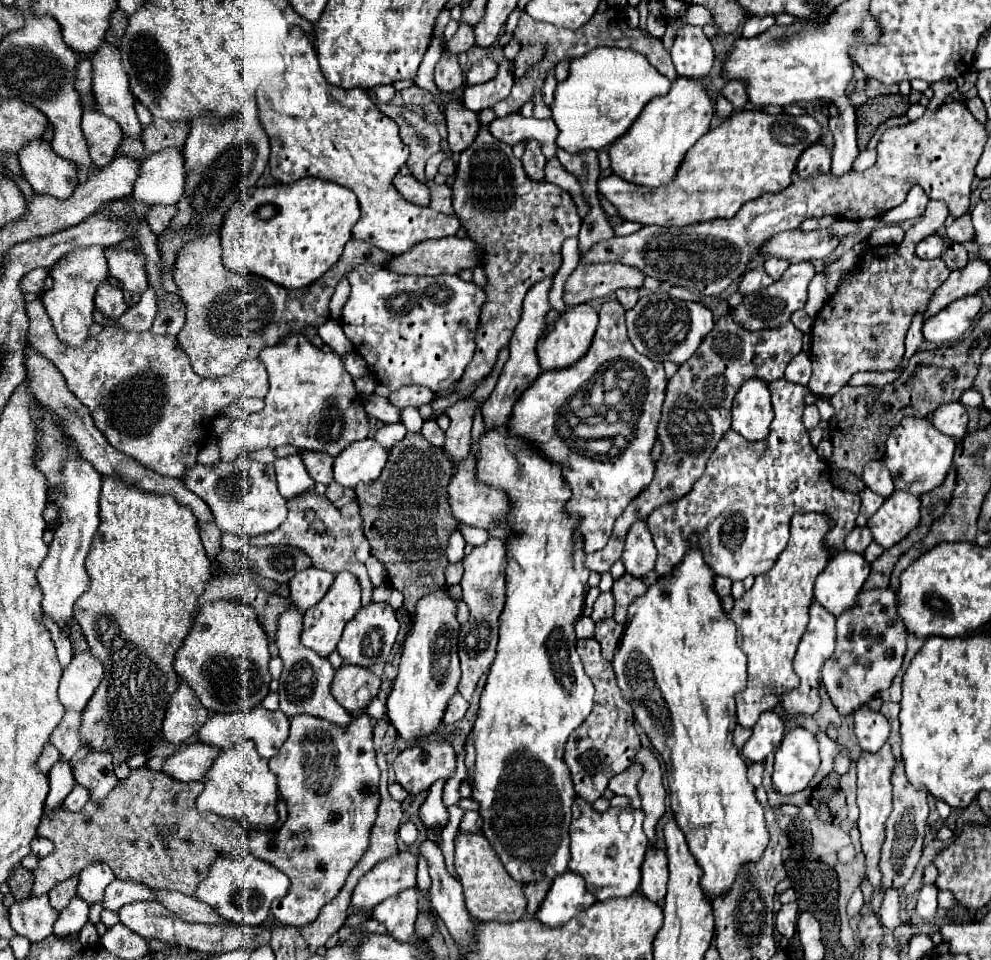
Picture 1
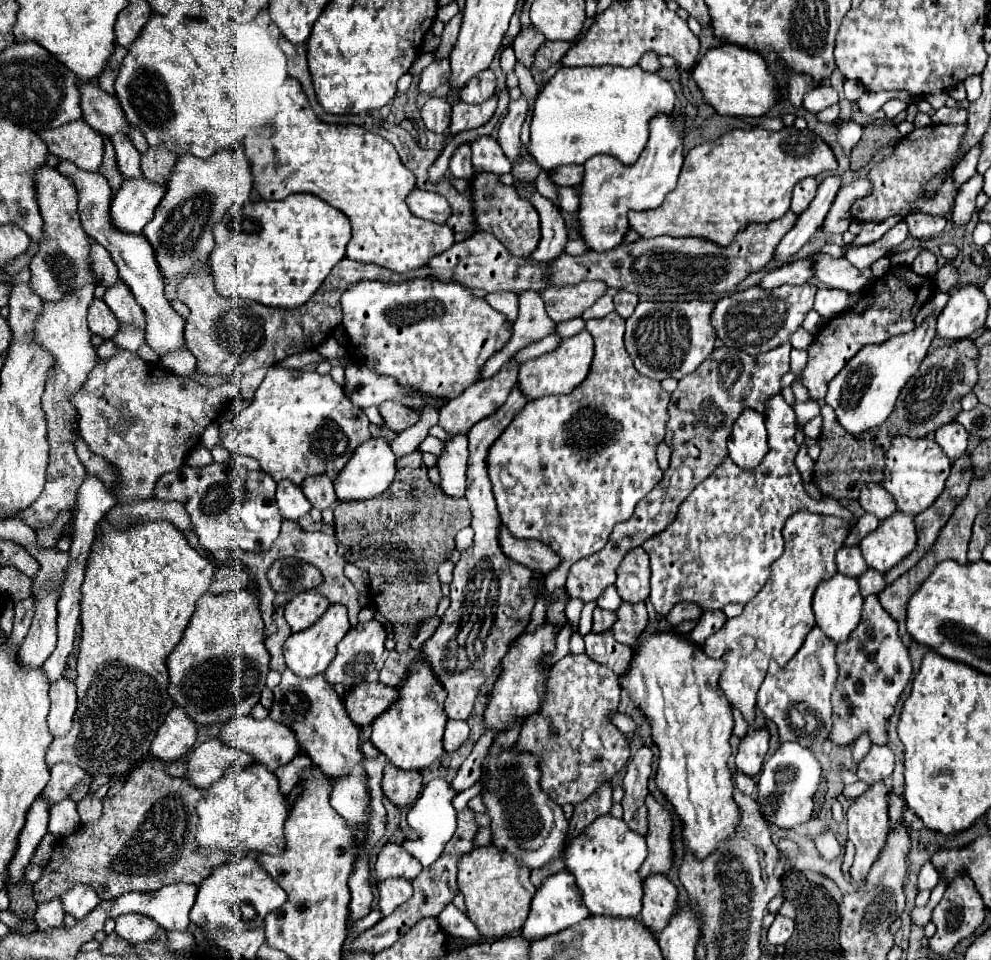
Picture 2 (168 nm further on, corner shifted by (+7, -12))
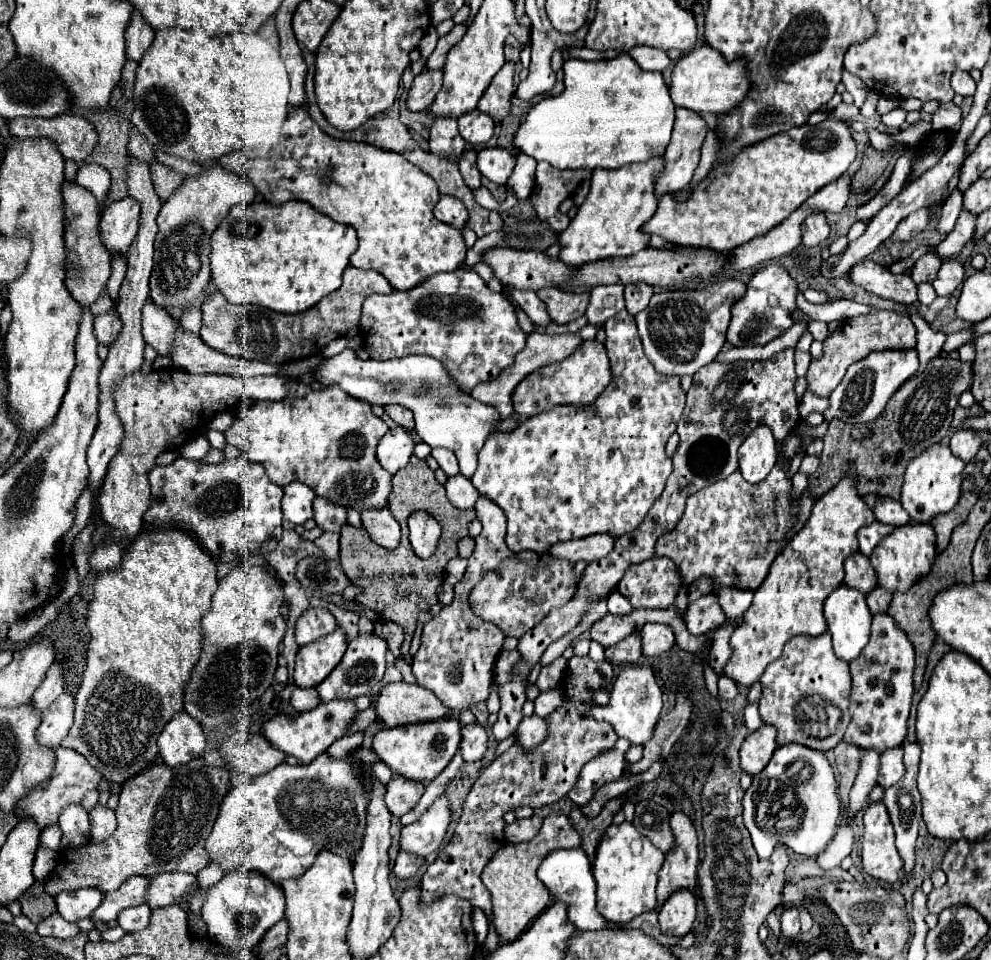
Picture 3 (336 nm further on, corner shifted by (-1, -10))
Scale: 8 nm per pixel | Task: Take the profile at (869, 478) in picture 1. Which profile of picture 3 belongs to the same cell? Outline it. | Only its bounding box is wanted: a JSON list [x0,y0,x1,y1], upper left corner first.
[874,496,910,526]

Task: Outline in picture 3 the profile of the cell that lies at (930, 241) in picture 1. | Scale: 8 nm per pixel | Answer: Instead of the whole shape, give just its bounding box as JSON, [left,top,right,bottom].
[910,252,942,284]

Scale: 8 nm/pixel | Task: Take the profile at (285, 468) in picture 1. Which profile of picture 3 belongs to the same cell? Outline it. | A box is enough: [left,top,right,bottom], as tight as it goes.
[282,482,316,524]

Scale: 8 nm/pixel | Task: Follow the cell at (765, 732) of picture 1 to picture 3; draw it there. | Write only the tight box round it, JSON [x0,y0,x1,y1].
[740,724,776,776]

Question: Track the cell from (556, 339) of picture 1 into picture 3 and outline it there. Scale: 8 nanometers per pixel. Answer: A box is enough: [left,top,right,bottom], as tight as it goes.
[512,340,610,418]

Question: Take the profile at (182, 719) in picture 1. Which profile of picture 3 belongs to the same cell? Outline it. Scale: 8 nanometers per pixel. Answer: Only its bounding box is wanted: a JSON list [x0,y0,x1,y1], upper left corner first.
[158,712,206,768]

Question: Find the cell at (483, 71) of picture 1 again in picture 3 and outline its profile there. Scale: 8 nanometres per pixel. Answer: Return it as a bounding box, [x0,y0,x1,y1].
[478,62,514,122]

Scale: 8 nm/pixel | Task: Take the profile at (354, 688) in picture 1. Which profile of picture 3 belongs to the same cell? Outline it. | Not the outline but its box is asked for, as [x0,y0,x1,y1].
[372,682,448,728]

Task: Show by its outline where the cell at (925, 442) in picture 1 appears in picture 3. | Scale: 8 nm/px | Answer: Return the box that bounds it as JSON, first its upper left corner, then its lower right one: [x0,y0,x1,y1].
[900,444,966,522]

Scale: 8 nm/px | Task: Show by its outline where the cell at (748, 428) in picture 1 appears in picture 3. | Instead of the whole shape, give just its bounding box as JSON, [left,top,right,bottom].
[738,424,778,484]

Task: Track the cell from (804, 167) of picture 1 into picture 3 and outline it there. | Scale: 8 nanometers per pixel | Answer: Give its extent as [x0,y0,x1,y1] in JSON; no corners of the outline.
[800,210,830,246]

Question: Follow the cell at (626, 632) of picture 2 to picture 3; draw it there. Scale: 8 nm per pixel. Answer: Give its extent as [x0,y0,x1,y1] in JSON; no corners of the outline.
[638,624,674,656]

